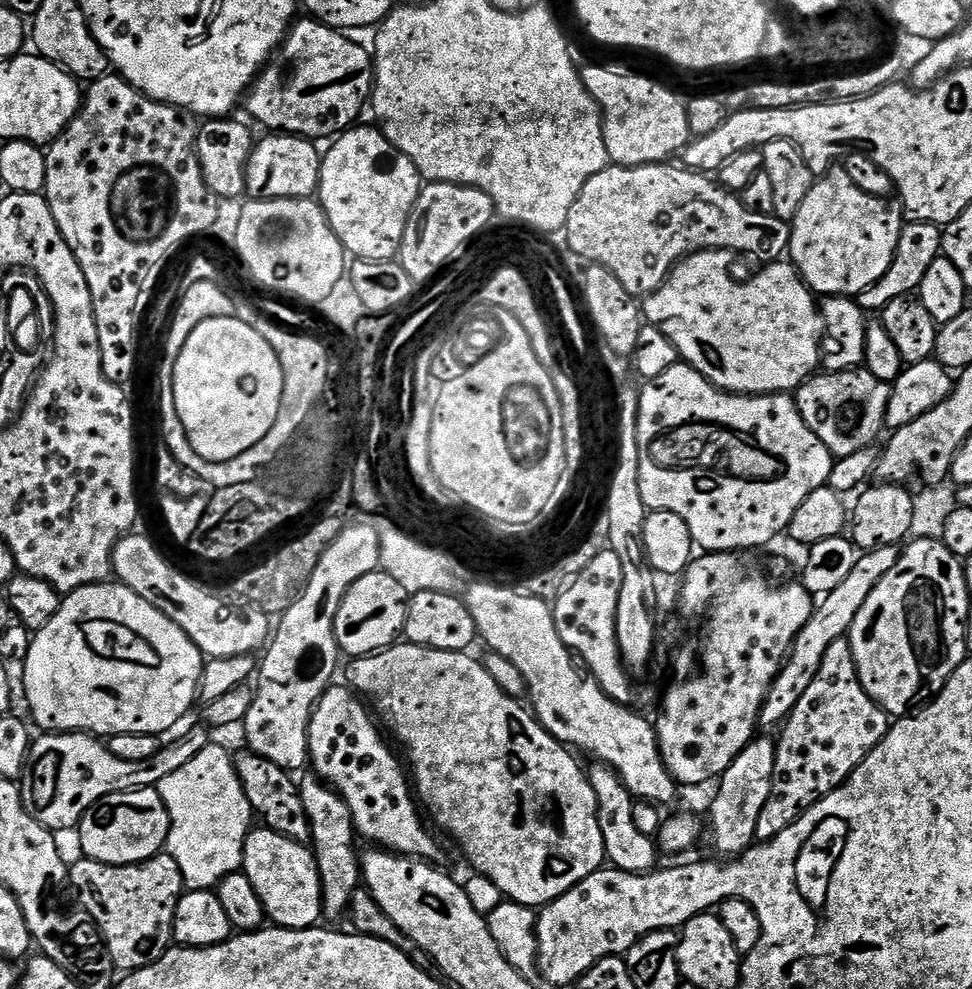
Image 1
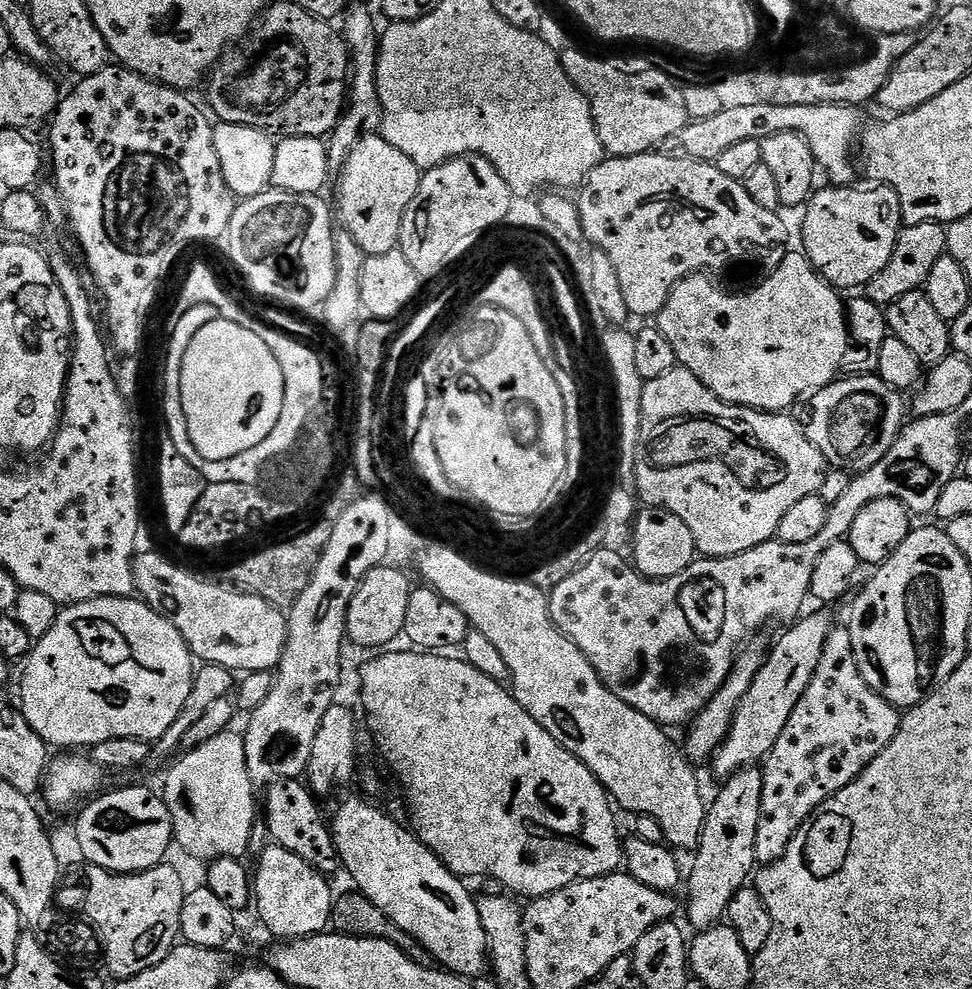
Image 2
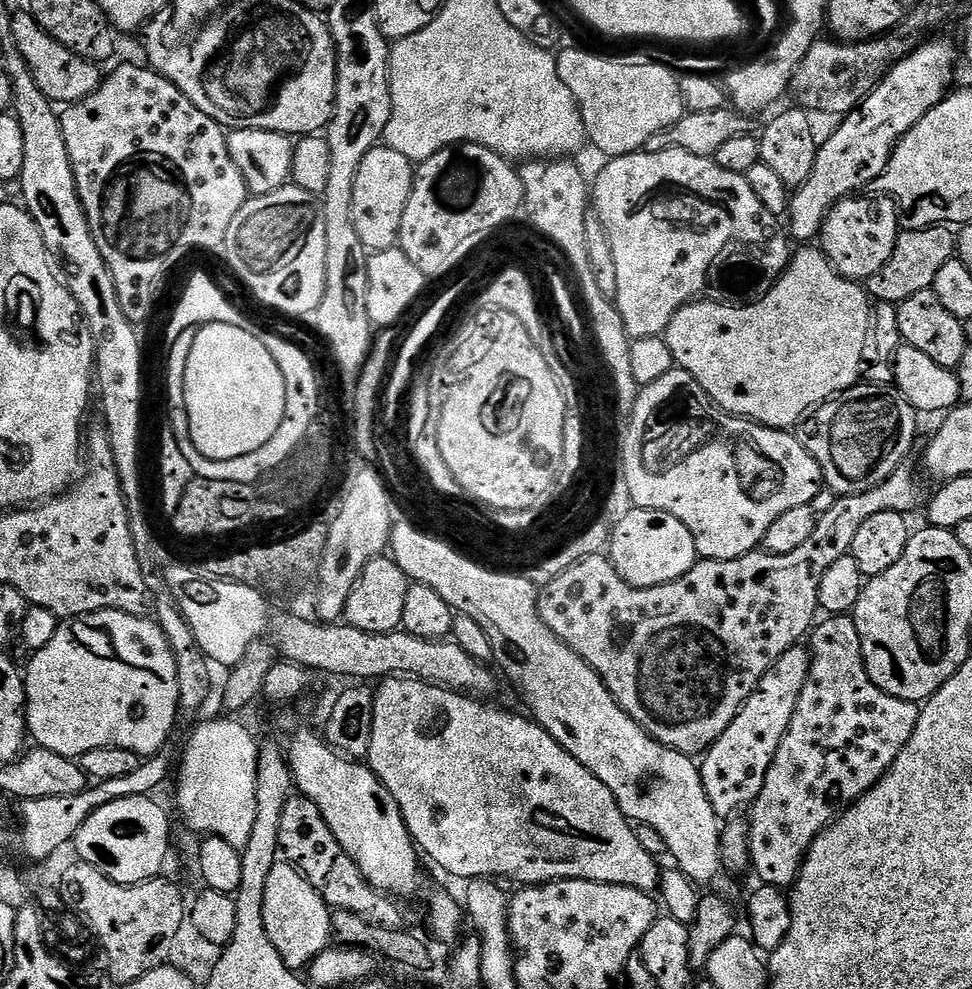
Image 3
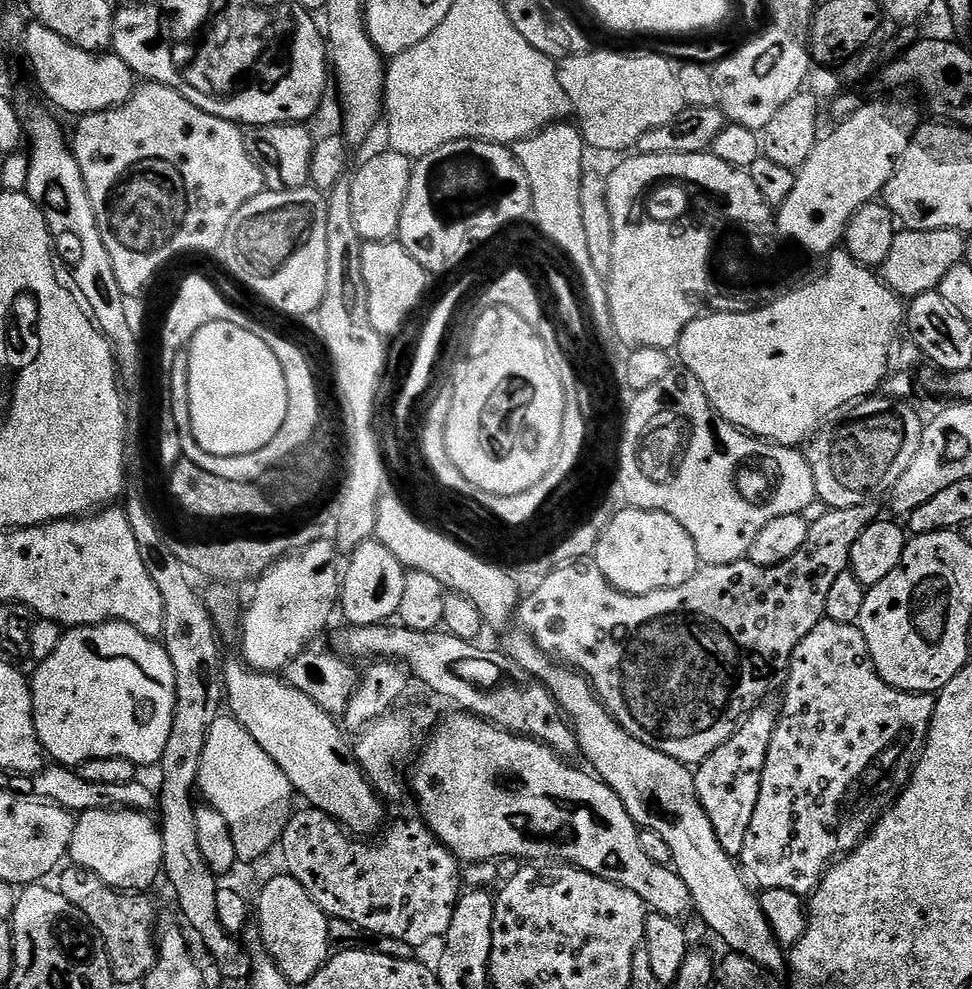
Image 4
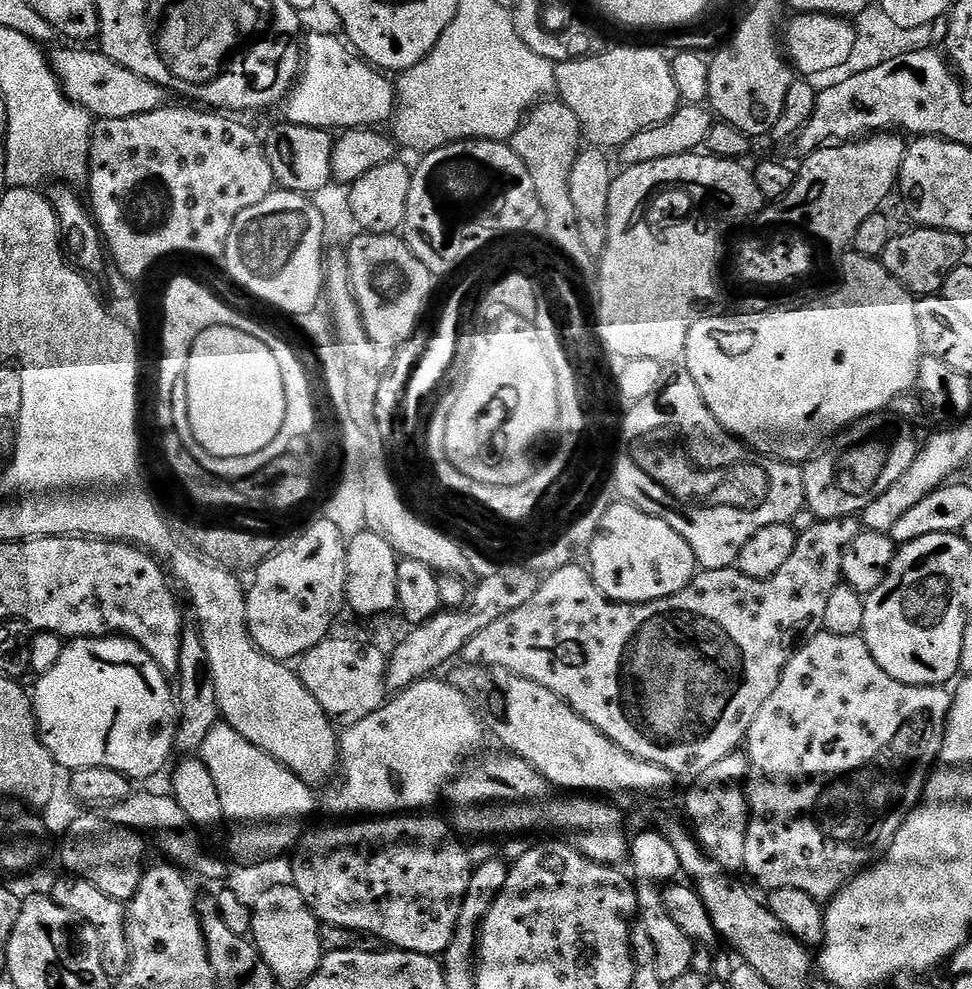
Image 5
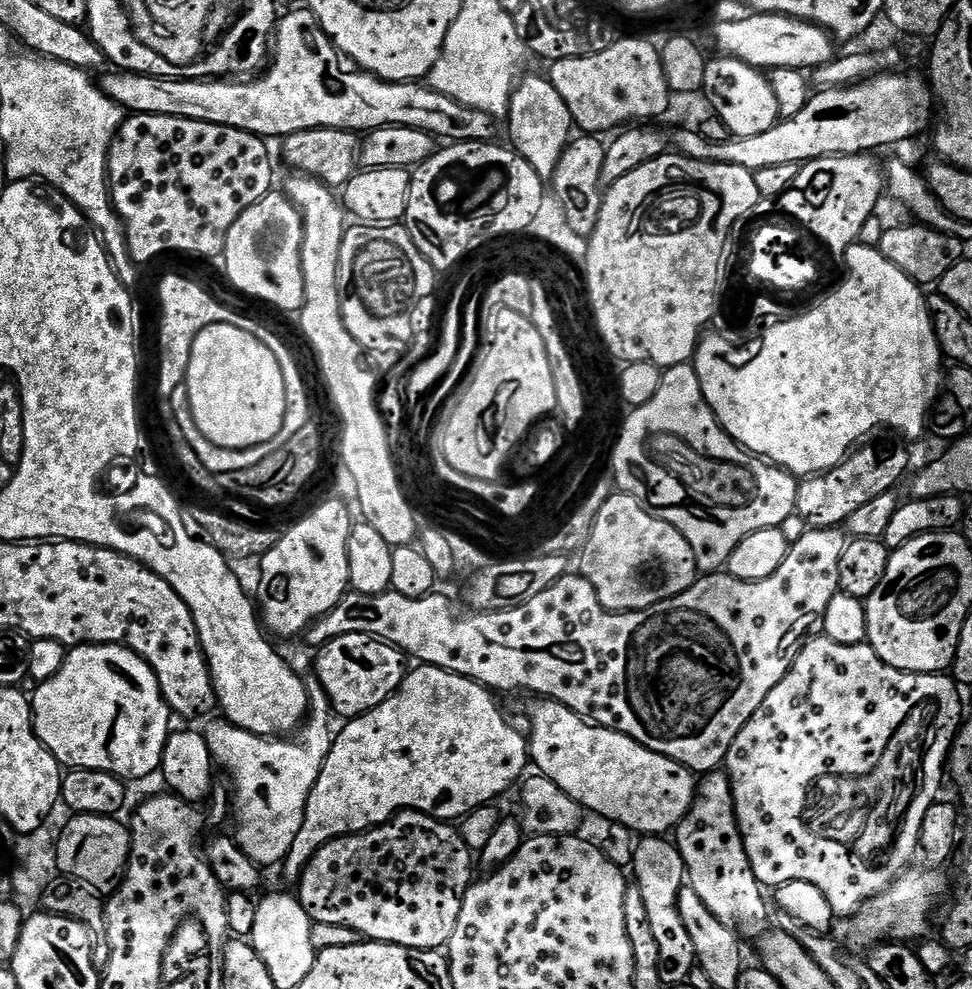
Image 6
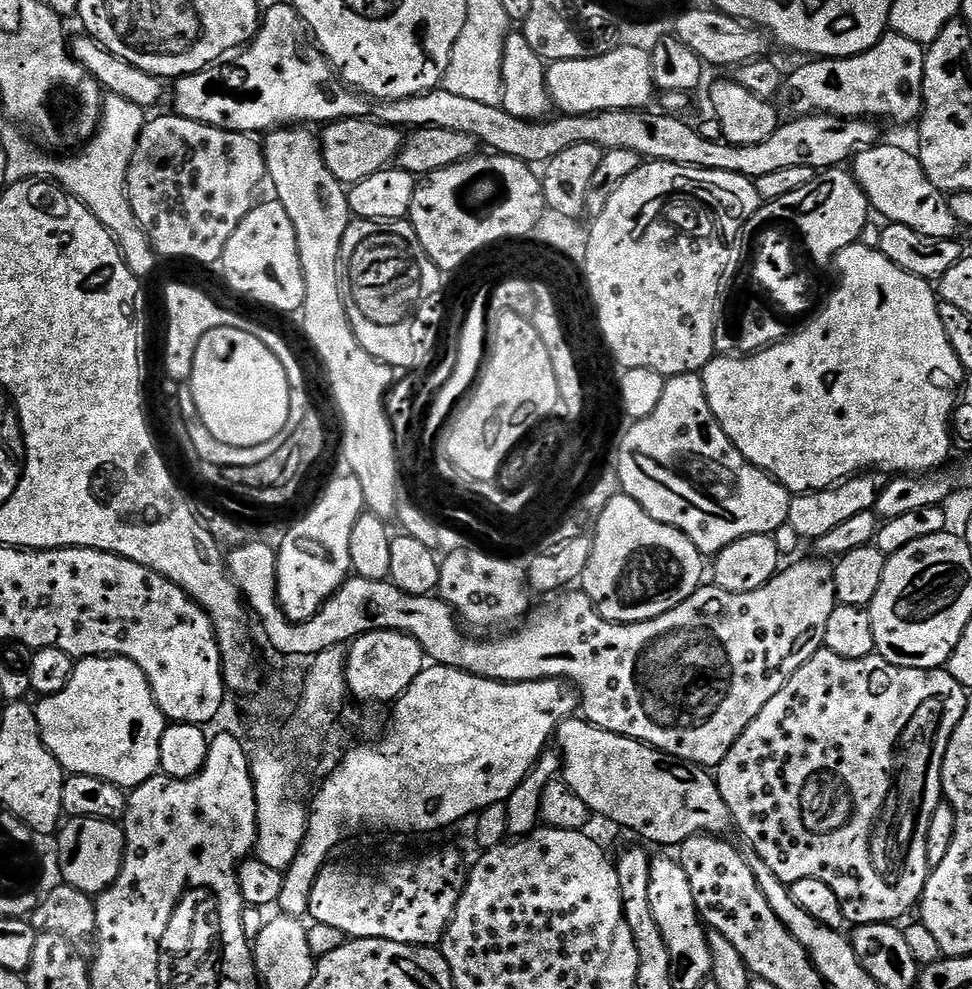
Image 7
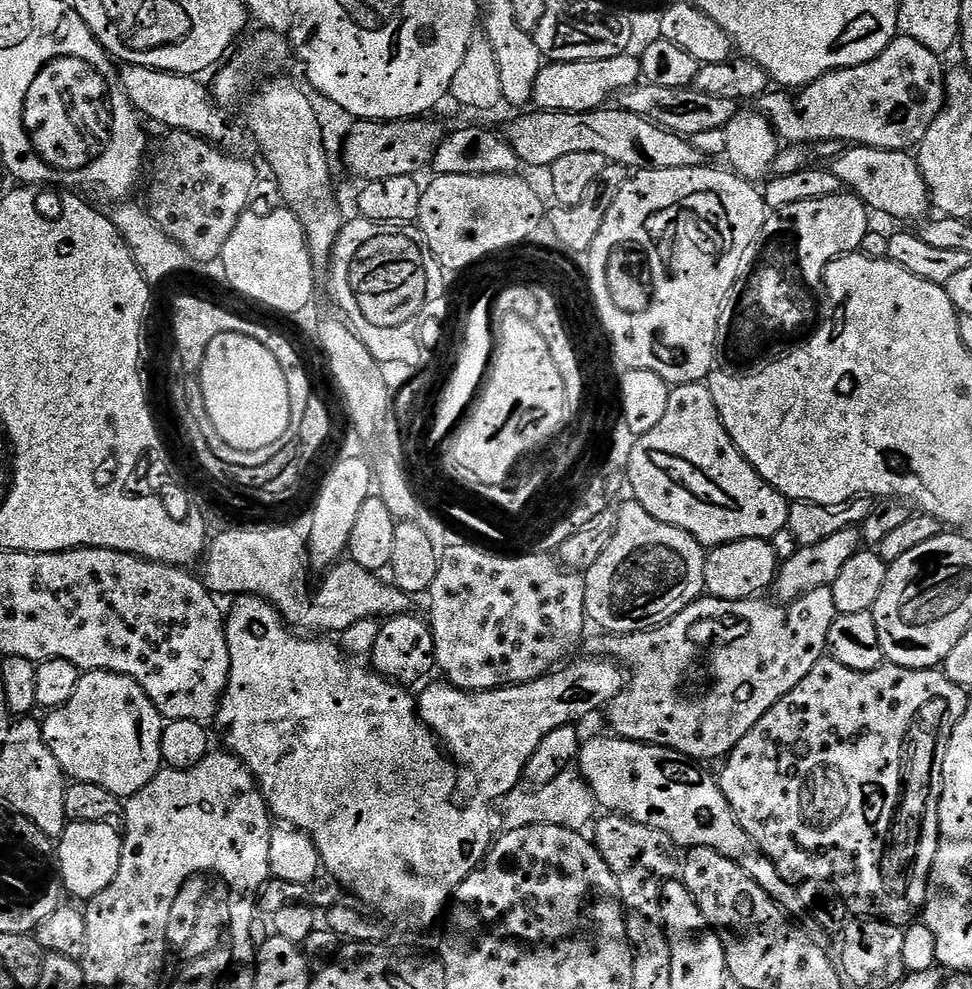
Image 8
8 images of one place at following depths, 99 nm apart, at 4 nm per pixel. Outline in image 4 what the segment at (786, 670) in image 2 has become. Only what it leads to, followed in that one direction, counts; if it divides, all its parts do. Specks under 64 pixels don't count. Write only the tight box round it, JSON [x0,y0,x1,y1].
[694,702,778,858]

